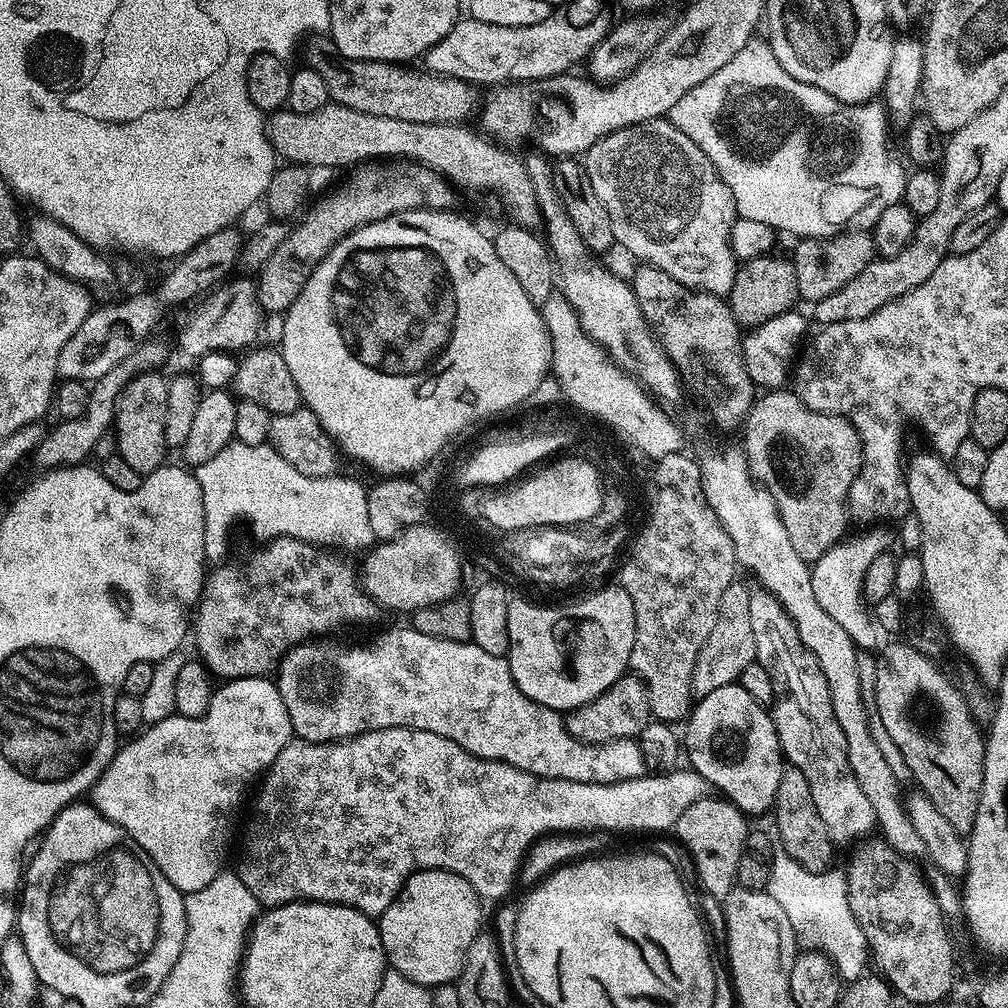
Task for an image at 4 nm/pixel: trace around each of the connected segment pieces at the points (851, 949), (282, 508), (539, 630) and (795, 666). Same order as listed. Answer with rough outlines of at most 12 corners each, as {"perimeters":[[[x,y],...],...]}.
{"perimeters":[[[772,845],[766,891],[799,947],[865,975],[870,949],[845,873],[798,866]],[[268,444],[195,465],[204,555],[245,520],[261,542],[367,549],[368,488]],[[624,592],[508,601],[510,674],[571,714],[629,671]],[[750,591],[785,761],[806,774],[833,845],[876,828],[814,654]]]}

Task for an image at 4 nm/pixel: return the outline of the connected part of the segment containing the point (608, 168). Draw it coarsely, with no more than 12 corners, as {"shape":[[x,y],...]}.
{"shape":[[661,118],[582,167],[614,238],[727,297],[736,203]]}

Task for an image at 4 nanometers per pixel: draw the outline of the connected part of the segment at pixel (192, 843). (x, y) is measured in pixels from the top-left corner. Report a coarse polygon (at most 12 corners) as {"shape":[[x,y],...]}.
{"shape":[[271,679],[129,739],[90,790],[185,894],[294,736]]}

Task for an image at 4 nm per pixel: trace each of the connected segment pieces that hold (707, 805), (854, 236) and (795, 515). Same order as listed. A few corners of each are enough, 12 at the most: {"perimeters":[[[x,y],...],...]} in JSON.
{"perimeters":[[[703,796],[674,835],[712,896],[737,887],[749,821],[731,800]],[[867,231],[795,241],[798,296],[842,290],[877,259]],[[768,390],[742,421],[748,469],[794,550],[849,531],[864,443],[845,416]]]}

